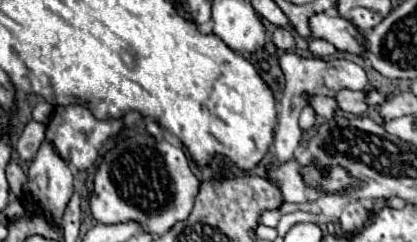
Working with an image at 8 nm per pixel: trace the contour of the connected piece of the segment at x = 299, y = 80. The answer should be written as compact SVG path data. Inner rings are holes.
M285 52L279 58L279 66L285 74L285 94L279 102L277 122L274 128L273 152L279 164L285 164L293 158L295 148L299 146L301 140L301 130L297 124L299 112L305 108L305 96L313 96L313 94L325 94L325 96L335 96L339 90L349 88L349 90L365 90L367 86L367 76L365 70L361 66L357 66L355 62L349 62L345 58L337 58L337 60L321 60L321 58L301 58L297 54Z

